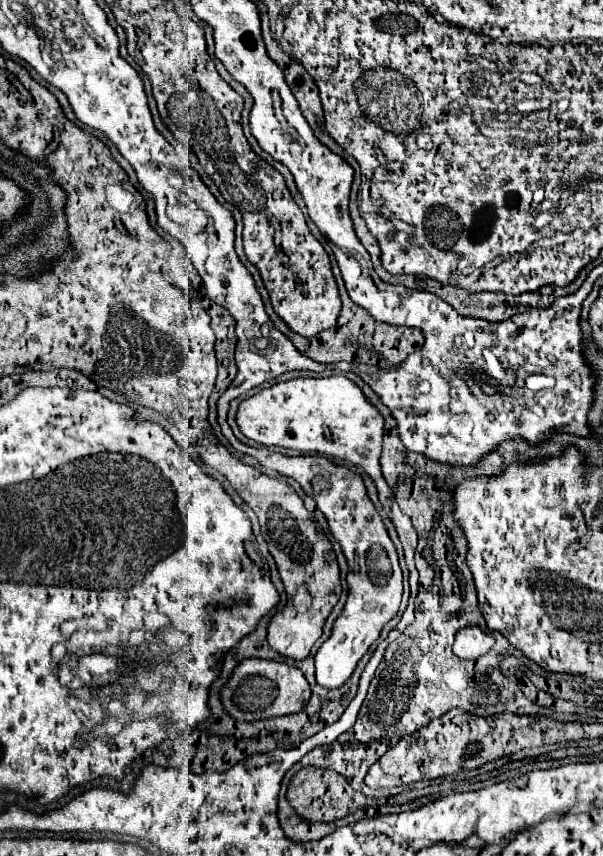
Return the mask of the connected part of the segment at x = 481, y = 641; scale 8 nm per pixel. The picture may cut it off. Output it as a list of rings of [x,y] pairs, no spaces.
[[[463,627],[455,635],[453,643],[453,653],[461,659],[477,659],[485,655],[493,647],[495,639],[485,633],[481,627]]]

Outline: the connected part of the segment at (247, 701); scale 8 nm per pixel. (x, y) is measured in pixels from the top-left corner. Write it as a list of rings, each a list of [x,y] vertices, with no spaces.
[[[267,659],[241,661],[221,691],[225,711],[237,721],[257,721],[297,713],[305,707],[309,699],[311,699],[311,687],[301,669]]]

